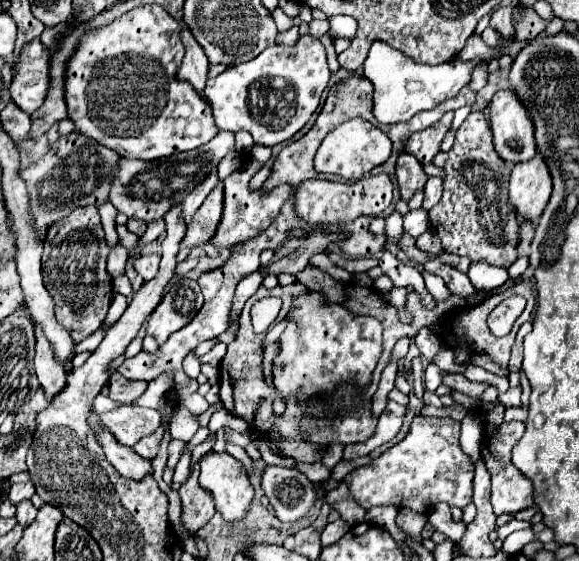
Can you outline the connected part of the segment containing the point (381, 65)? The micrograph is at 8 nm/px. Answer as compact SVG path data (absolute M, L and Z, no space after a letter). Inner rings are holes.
M373 42L365 60L365 78L373 84L373 116L379 124L399 124L411 120L421 110L431 110L437 104L453 98L465 84L469 84L471 70L481 62L453 60L449 64L417 64L403 52L397 52L385 42Z

